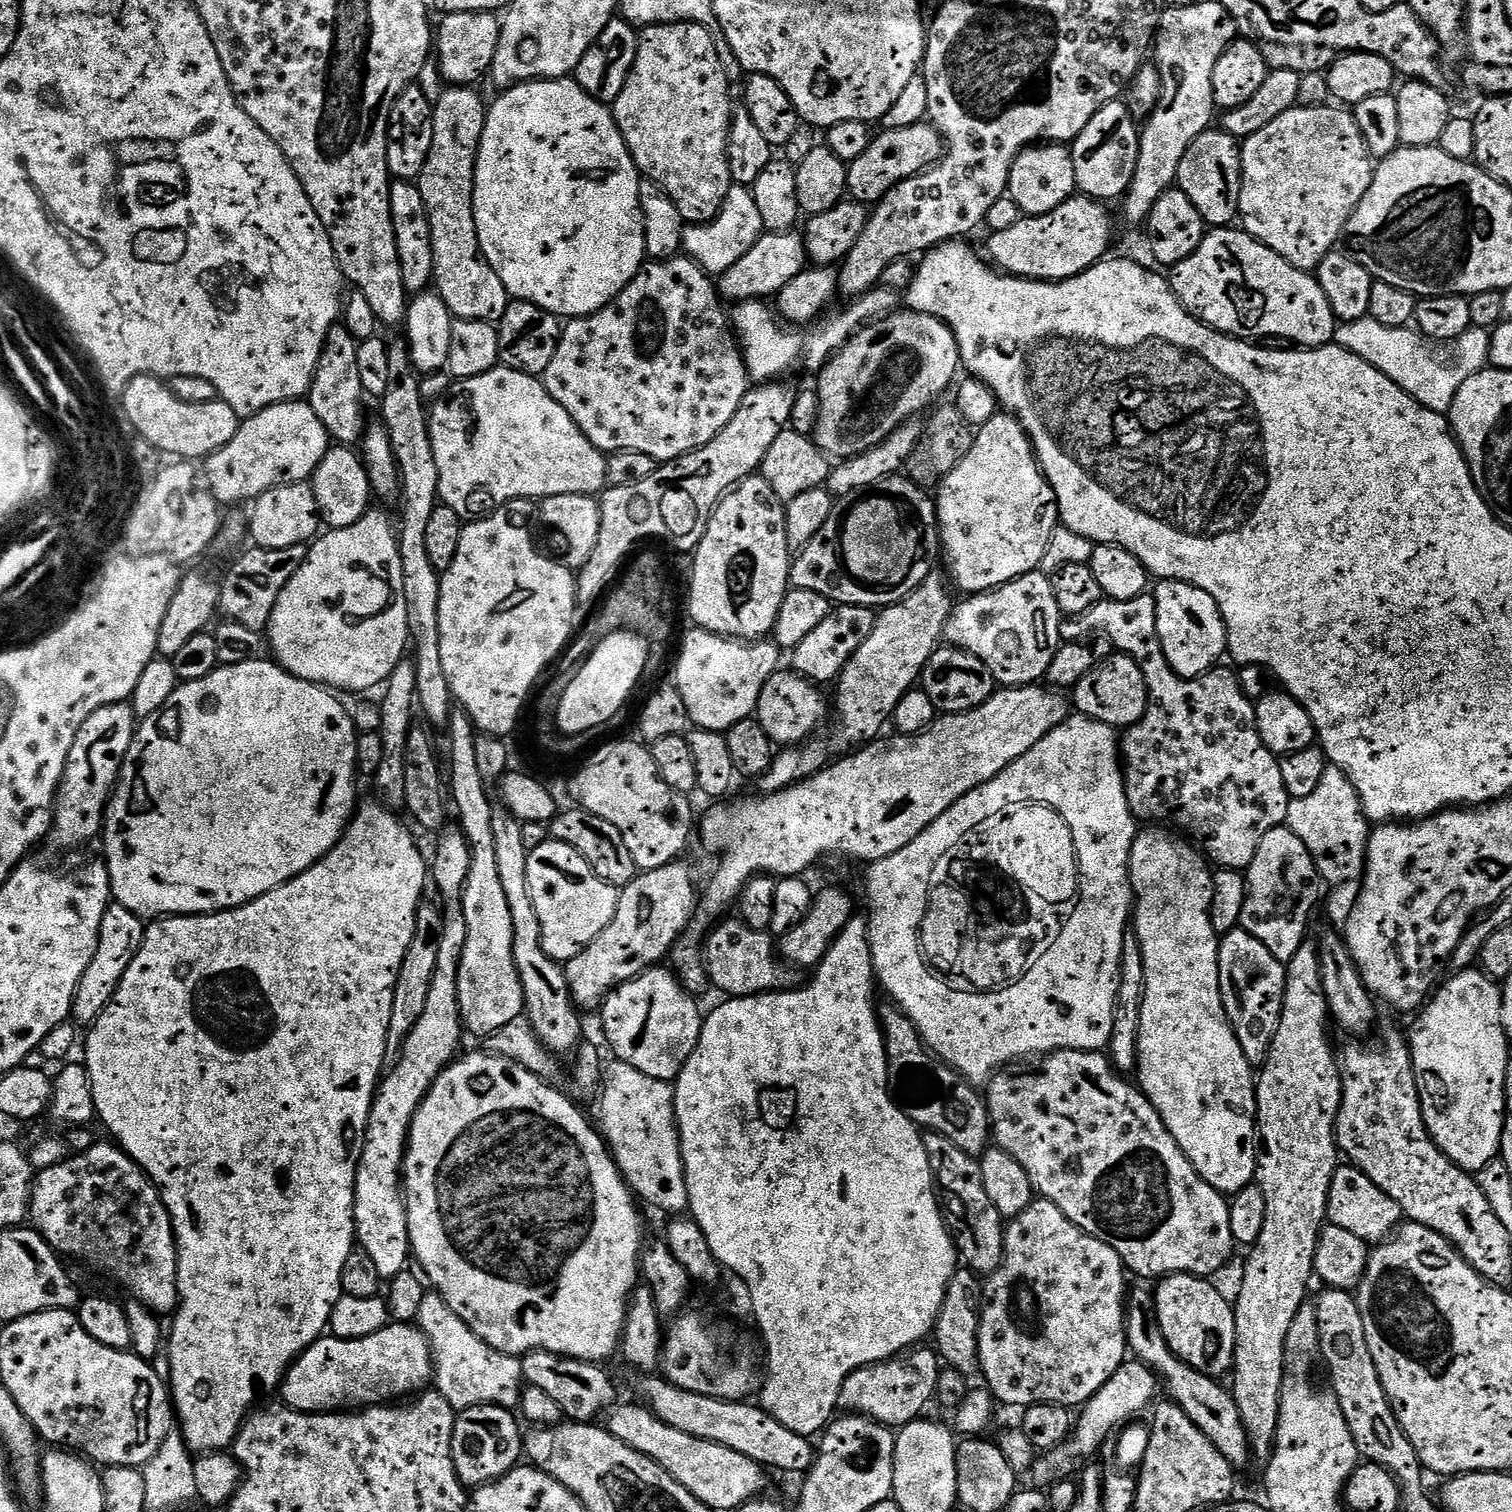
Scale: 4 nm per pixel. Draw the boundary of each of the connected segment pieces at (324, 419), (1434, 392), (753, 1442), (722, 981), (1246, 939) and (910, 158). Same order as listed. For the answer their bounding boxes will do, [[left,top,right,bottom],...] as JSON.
[[306,326,366,446],[1334,318,1492,413],[636,1374,814,1474],[702,918,801,998],[1218,927,1286,1064],[847,122,941,206]]

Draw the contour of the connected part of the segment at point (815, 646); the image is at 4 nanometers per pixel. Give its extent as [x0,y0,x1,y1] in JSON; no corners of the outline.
[791,604,877,686]

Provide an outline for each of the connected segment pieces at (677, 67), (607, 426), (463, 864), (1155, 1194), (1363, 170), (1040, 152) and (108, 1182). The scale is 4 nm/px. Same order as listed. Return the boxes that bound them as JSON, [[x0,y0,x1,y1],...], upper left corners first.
[[610,24,734,224],[542,254,750,462],[354,835,470,1282],[986,1048,1234,1278],[1238,106,1373,273],[1006,142,1077,216],[30,1142,178,1314]]

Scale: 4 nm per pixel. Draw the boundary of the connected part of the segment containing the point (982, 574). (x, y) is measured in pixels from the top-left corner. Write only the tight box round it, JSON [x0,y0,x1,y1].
[934,414,1054,594]

